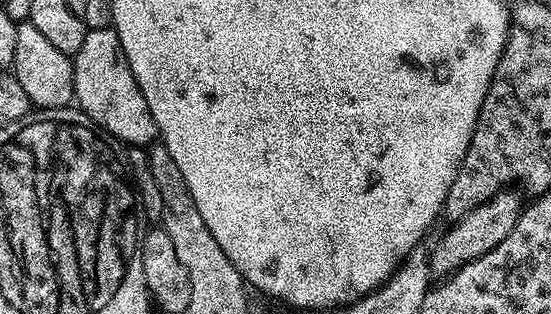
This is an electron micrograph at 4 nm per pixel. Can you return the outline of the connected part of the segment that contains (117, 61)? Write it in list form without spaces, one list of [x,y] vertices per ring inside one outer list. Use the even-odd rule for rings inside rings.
[[[114,28],[88,29],[81,51],[73,55],[73,64],[74,104],[93,124],[127,147],[147,147],[156,140],[157,130],[149,103],[145,103],[145,95],[141,95],[141,87],[137,87],[137,79],[125,59],[121,39]]]

